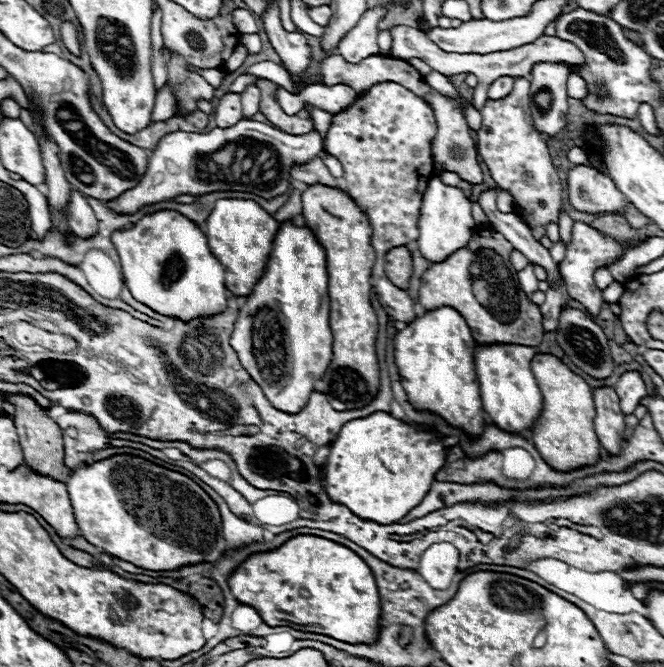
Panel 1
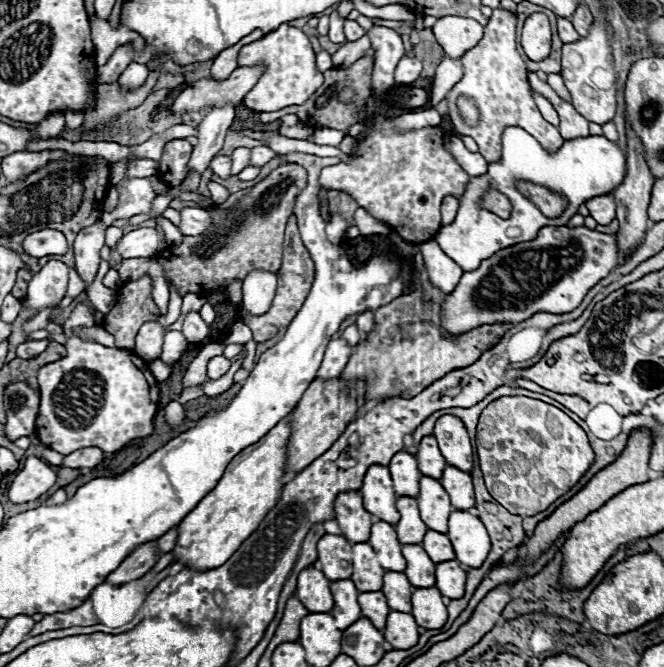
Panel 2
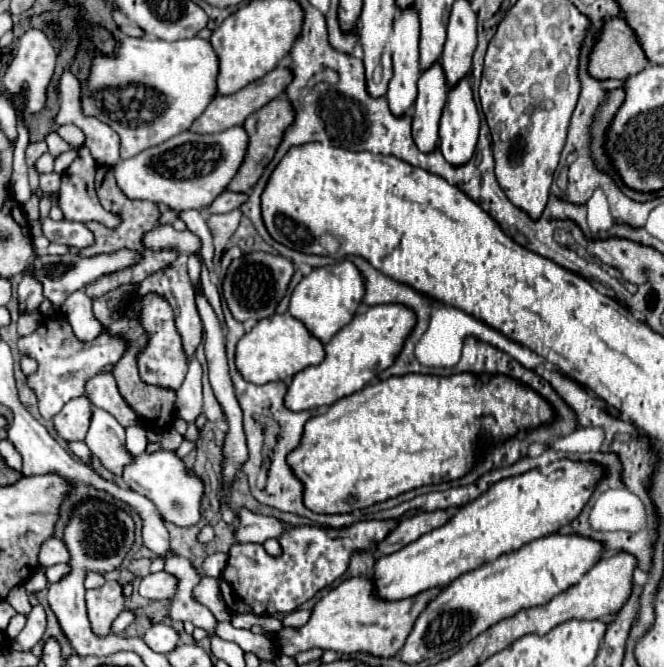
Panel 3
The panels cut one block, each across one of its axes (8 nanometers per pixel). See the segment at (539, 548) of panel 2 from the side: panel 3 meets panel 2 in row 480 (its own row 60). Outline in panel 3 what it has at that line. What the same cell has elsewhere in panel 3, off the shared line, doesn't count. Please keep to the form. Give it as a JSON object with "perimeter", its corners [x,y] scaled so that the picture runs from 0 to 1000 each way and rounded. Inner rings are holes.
{"perimeter":[[[937,24],[910,33],[907,48],[889,78],[886,111],[898,120],[943,120],[976,99],[967,72],[955,60],[955,48]]]}

